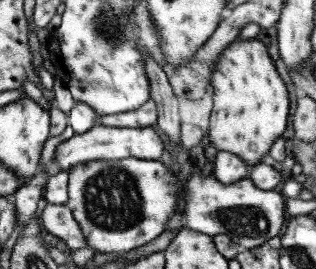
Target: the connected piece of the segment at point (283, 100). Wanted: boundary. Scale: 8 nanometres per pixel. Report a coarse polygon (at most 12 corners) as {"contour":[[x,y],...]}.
{"contour":[[258,39],[217,59],[207,139],[253,167],[287,127]]}

